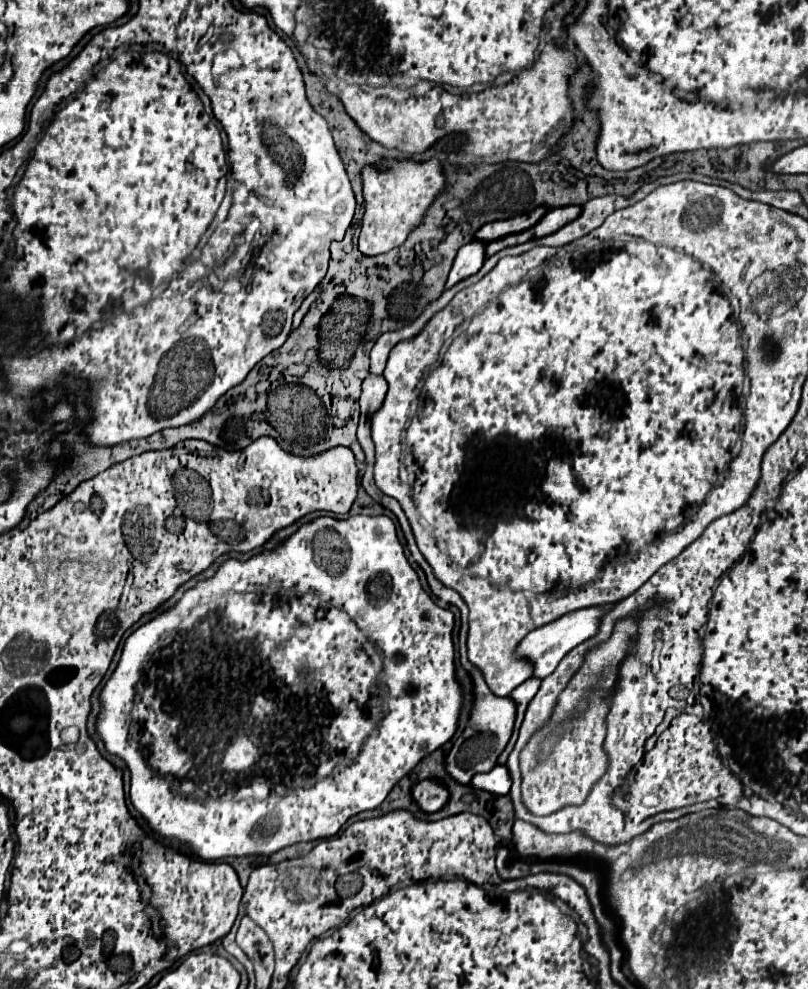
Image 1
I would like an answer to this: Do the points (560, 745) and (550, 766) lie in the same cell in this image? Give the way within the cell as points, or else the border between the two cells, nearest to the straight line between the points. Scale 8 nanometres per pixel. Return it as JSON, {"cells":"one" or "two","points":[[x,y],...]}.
{"cells":"one","points":[[553,756]]}

